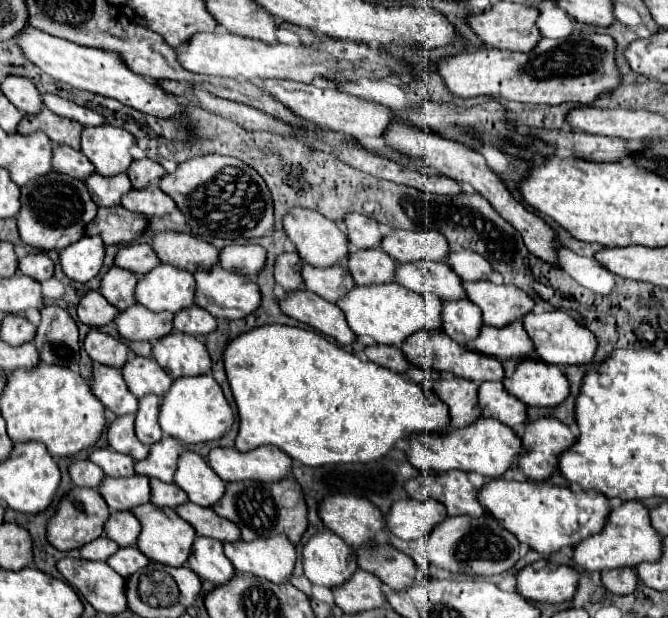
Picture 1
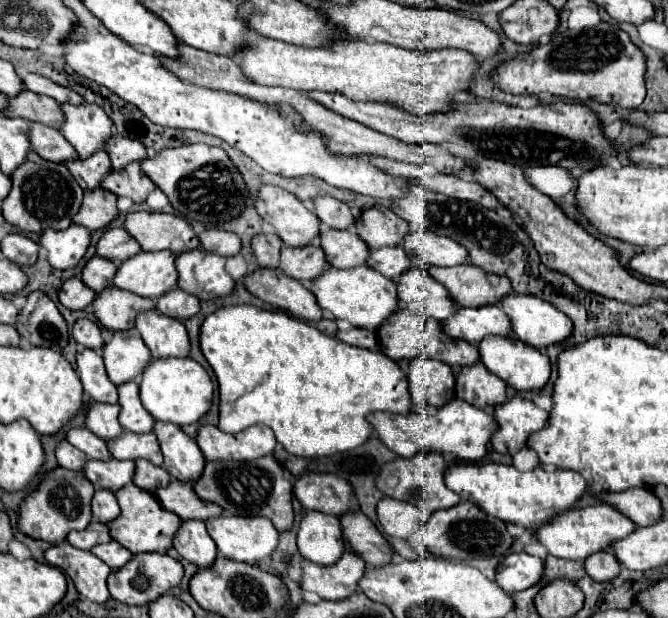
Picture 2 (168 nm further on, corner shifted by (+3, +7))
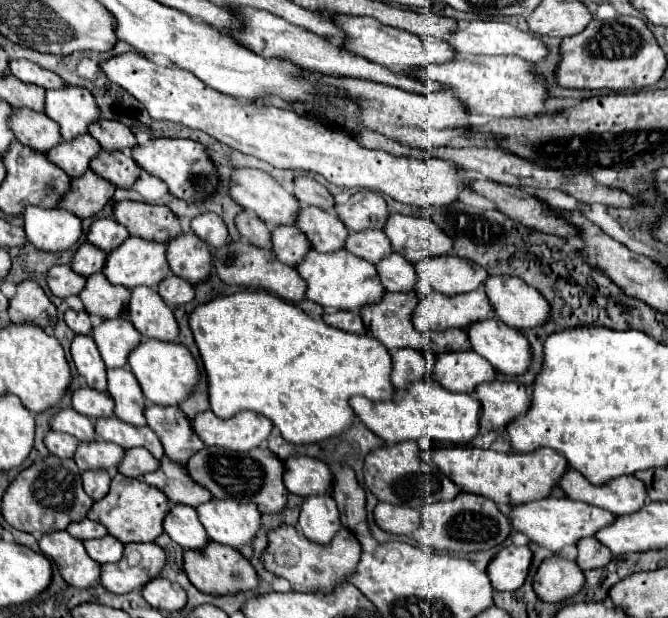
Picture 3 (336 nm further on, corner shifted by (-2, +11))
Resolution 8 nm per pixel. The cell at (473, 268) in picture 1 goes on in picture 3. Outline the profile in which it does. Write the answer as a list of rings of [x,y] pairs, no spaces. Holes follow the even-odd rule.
[[[392,212],[384,232],[392,240],[392,248],[396,248],[396,252],[408,262],[450,254],[454,246],[450,236],[446,236],[432,220],[422,216],[402,216]]]

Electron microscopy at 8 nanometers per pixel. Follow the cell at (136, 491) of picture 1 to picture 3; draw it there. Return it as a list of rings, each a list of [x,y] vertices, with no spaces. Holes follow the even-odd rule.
[[[96,440],[94,444],[80,442],[74,462],[78,464],[80,472],[108,470],[110,474],[116,474],[122,458],[124,458],[124,448],[120,448],[118,444],[108,444],[104,440]]]

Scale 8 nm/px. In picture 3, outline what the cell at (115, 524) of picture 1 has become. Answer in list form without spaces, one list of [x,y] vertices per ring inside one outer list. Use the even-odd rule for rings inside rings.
[[[84,472],[84,474],[82,474],[82,482],[84,482],[86,494],[88,494],[94,502],[98,502],[98,500],[102,500],[102,498],[108,494],[112,478],[110,478],[108,472]]]

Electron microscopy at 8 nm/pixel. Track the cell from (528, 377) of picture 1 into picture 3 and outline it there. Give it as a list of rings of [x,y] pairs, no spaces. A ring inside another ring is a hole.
[[[488,318],[480,324],[472,324],[466,330],[472,342],[472,350],[484,356],[494,370],[506,376],[522,376],[532,364],[532,350],[520,330],[508,328],[498,318]]]

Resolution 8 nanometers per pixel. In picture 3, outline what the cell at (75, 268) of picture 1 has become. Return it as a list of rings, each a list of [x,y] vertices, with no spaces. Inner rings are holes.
[[[26,208],[24,230],[28,242],[32,242],[38,250],[58,254],[70,250],[78,242],[82,236],[82,220],[60,208]]]

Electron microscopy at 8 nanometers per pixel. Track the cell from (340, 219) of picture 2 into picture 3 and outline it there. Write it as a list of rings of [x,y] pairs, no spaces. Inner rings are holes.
[[[306,176],[294,180],[294,196],[302,204],[316,206],[320,210],[334,210],[334,206],[336,206],[334,196],[322,184],[318,184],[314,178],[306,178]]]

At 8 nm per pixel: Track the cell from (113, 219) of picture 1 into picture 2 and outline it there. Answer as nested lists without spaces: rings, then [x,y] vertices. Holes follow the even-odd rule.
[[[105,188],[85,190],[83,204],[81,204],[79,212],[73,216],[73,224],[85,226],[89,230],[105,228],[119,212],[115,206],[115,200],[117,200],[117,196],[107,192]]]

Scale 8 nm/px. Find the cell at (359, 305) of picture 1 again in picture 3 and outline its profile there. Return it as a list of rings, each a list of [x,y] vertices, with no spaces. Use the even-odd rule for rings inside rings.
[[[312,250],[312,252],[308,252],[304,264],[296,266],[296,270],[308,284],[308,290],[306,290],[308,300],[312,300],[324,308],[360,312],[364,306],[378,304],[386,292],[378,278],[376,266],[352,256],[348,250],[330,252],[330,254],[320,254],[320,252]]]

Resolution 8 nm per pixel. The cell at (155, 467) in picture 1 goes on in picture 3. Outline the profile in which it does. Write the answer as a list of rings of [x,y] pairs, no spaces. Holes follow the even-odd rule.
[[[116,416],[96,420],[94,426],[96,426],[96,436],[100,436],[106,442],[114,442],[114,444],[126,448],[126,450],[136,448],[136,446],[144,446],[158,460],[164,456],[162,442],[158,440],[158,436],[148,426],[144,426],[144,428],[130,426],[130,424],[122,422],[122,420],[118,420]]]

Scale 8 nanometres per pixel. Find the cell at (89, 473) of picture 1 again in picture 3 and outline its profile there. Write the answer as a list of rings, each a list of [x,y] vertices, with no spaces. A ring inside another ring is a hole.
[[[50,430],[44,438],[46,448],[50,450],[50,454],[58,456],[58,458],[74,458],[76,448],[78,448],[78,440],[70,434],[62,434],[62,432],[54,432]]]

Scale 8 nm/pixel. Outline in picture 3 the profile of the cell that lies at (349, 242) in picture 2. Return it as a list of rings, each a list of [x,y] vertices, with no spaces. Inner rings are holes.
[[[302,208],[296,226],[308,236],[314,250],[336,252],[344,250],[348,228],[334,216],[334,212],[324,212],[320,208]]]

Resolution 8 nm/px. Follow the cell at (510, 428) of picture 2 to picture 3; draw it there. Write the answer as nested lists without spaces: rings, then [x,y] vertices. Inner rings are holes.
[[[484,382],[476,388],[476,396],[482,404],[480,426],[486,430],[506,430],[506,426],[524,416],[532,404],[526,388],[518,382]]]

